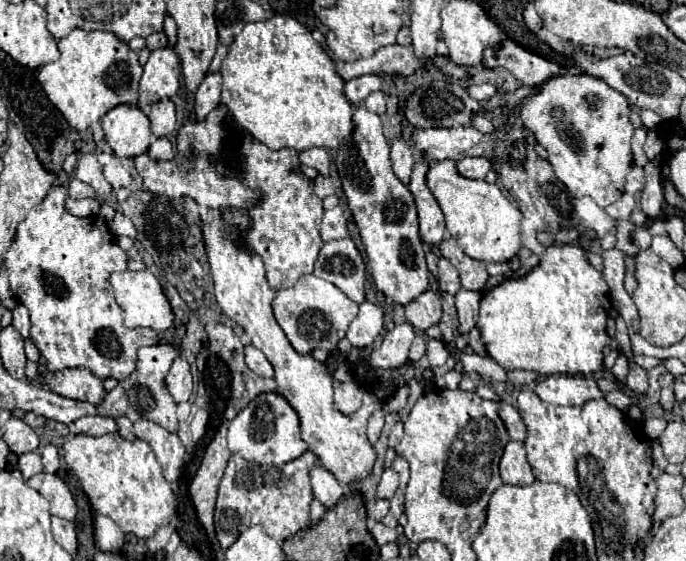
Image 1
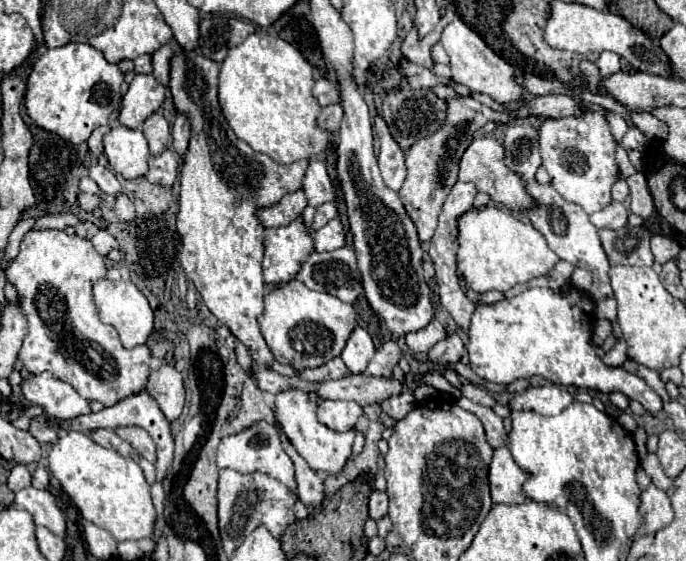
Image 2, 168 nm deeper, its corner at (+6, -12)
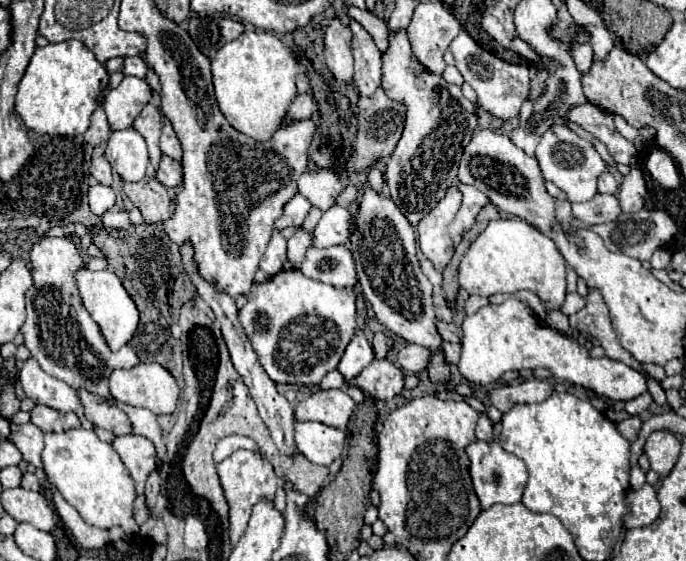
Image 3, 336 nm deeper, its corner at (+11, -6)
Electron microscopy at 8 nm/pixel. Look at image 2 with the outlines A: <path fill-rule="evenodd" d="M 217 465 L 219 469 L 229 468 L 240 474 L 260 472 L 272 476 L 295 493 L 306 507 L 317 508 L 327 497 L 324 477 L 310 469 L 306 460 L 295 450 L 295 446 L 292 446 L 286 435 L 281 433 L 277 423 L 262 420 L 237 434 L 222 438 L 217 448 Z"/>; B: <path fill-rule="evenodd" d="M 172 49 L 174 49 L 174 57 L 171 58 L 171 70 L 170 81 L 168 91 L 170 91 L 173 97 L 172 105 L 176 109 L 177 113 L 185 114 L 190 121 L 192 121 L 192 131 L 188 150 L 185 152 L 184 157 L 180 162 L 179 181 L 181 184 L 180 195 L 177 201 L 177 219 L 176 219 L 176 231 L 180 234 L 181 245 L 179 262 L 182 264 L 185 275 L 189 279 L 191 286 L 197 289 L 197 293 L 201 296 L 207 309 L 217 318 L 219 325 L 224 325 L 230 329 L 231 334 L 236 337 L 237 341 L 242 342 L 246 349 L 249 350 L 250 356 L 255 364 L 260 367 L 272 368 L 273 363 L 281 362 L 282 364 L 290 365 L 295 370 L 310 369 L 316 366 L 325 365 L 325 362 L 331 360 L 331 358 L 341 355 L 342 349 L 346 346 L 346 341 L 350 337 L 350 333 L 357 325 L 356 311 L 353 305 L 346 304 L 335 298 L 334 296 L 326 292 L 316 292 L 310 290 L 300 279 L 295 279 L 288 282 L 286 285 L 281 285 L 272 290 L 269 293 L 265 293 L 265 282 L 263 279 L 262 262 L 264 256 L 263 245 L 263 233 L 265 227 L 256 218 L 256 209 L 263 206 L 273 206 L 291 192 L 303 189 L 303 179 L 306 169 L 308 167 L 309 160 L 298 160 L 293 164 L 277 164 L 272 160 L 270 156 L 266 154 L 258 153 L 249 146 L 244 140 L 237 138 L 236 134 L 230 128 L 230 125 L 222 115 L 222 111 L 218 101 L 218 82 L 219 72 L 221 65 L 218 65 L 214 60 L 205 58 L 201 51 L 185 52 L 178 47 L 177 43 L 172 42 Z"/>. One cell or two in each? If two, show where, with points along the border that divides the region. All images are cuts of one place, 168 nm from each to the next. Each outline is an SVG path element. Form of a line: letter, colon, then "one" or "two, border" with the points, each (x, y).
A: two, border (281, 433), (282, 447), (294, 466), (295, 492)
B: two, border (265, 293), (263, 309), (257, 317), (257, 322), (263, 339), (275, 361)

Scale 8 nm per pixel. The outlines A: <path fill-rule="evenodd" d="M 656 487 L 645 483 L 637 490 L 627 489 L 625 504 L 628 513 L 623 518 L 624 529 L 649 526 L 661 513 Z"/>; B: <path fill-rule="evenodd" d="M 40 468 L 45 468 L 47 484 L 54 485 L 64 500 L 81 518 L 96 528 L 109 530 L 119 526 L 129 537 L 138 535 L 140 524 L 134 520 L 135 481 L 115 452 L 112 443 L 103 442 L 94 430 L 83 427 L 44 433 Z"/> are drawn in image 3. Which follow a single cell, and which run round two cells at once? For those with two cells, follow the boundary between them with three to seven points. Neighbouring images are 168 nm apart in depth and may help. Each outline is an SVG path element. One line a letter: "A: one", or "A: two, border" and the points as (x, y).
A: one
B: one

